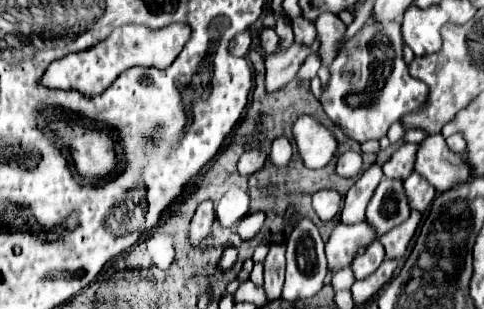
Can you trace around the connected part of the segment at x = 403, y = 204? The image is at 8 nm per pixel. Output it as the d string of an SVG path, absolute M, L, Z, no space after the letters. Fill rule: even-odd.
M385 177L375 191L371 205L367 205L367 223L371 223L371 227L377 231L377 237L381 237L389 229L403 223L409 213L411 209L403 181Z

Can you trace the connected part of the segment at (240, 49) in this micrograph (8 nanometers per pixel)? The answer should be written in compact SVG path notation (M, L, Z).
M247 29L247 31L239 33L239 35L235 35L233 45L229 47L229 53L235 55L235 57L245 57L249 45L251 45L251 35L249 35L249 29Z

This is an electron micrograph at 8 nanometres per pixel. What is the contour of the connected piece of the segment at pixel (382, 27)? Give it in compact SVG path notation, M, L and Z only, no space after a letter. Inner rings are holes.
M369 19L351 39L347 39L333 59L331 79L319 97L327 117L355 141L381 139L387 129L409 113L419 111L429 99L429 87L409 75L403 61L401 23Z

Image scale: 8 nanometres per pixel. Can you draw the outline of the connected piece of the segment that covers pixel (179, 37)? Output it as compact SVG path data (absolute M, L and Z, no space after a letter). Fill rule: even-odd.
M181 23L167 25L163 29L149 29L145 25L123 25L113 29L113 33L105 41L97 43L95 47L53 61L43 73L43 77L39 79L39 83L47 89L79 91L85 97L95 97L107 91L107 87L111 87L111 83L117 79L117 75L121 75L129 67L153 65L157 69L165 69L167 65L171 65L175 57L181 53L187 35L189 31Z

